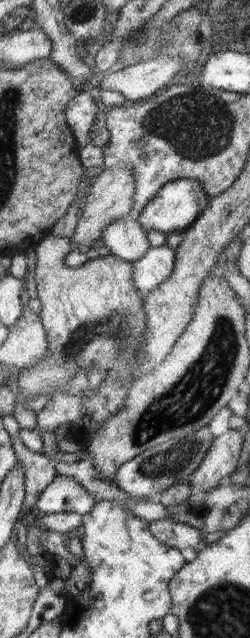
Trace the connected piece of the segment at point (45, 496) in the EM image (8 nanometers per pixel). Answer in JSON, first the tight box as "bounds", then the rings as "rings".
{"bounds":[33,475,94,516],"rings":[[[57,475],[54,482],[38,497],[33,511],[45,514],[75,512],[84,516],[94,507],[94,499],[84,487],[70,477]]]}

